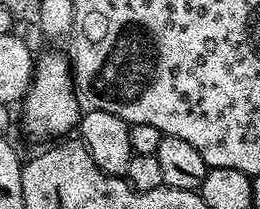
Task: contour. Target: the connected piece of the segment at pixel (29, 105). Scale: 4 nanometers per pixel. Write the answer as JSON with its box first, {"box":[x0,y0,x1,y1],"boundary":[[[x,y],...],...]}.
{"box":[21,52,80,140],"boundary":[[[46,52],[37,57],[34,66],[34,78],[30,81],[30,88],[21,101],[22,124],[30,136],[38,140],[46,140],[49,136],[62,138],[79,127],[80,97],[74,81],[72,60],[62,52]]]}

